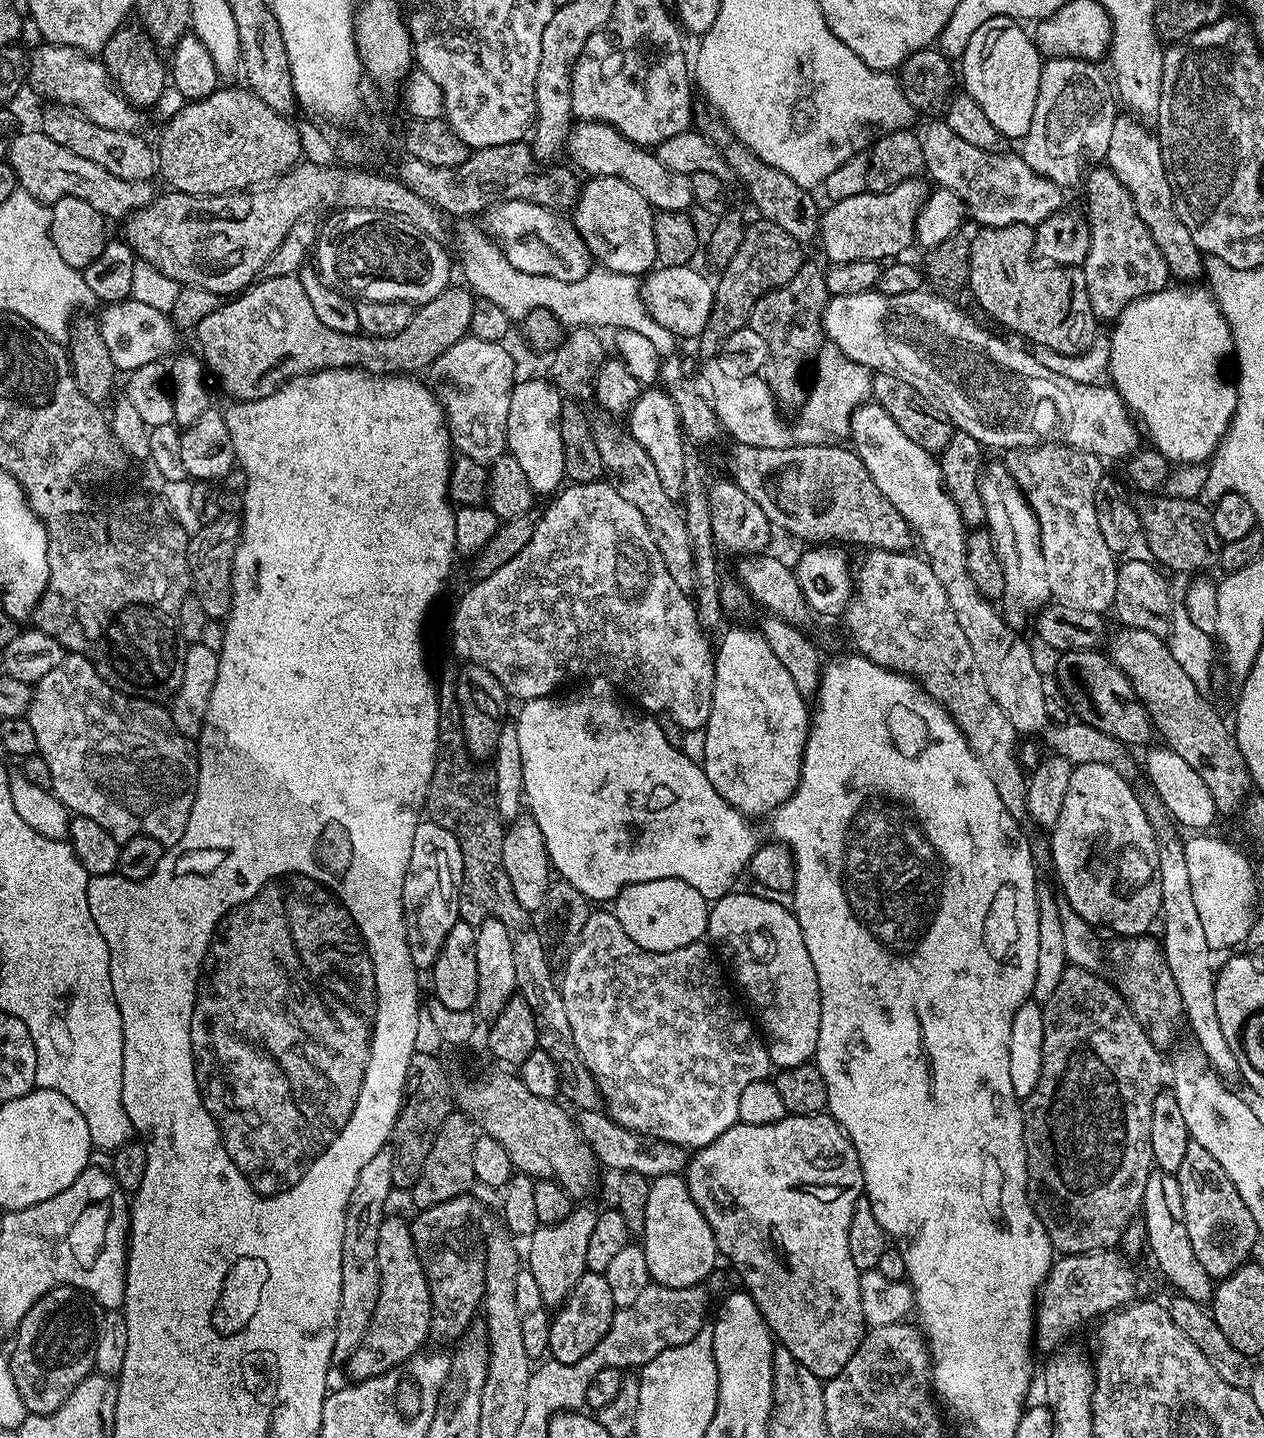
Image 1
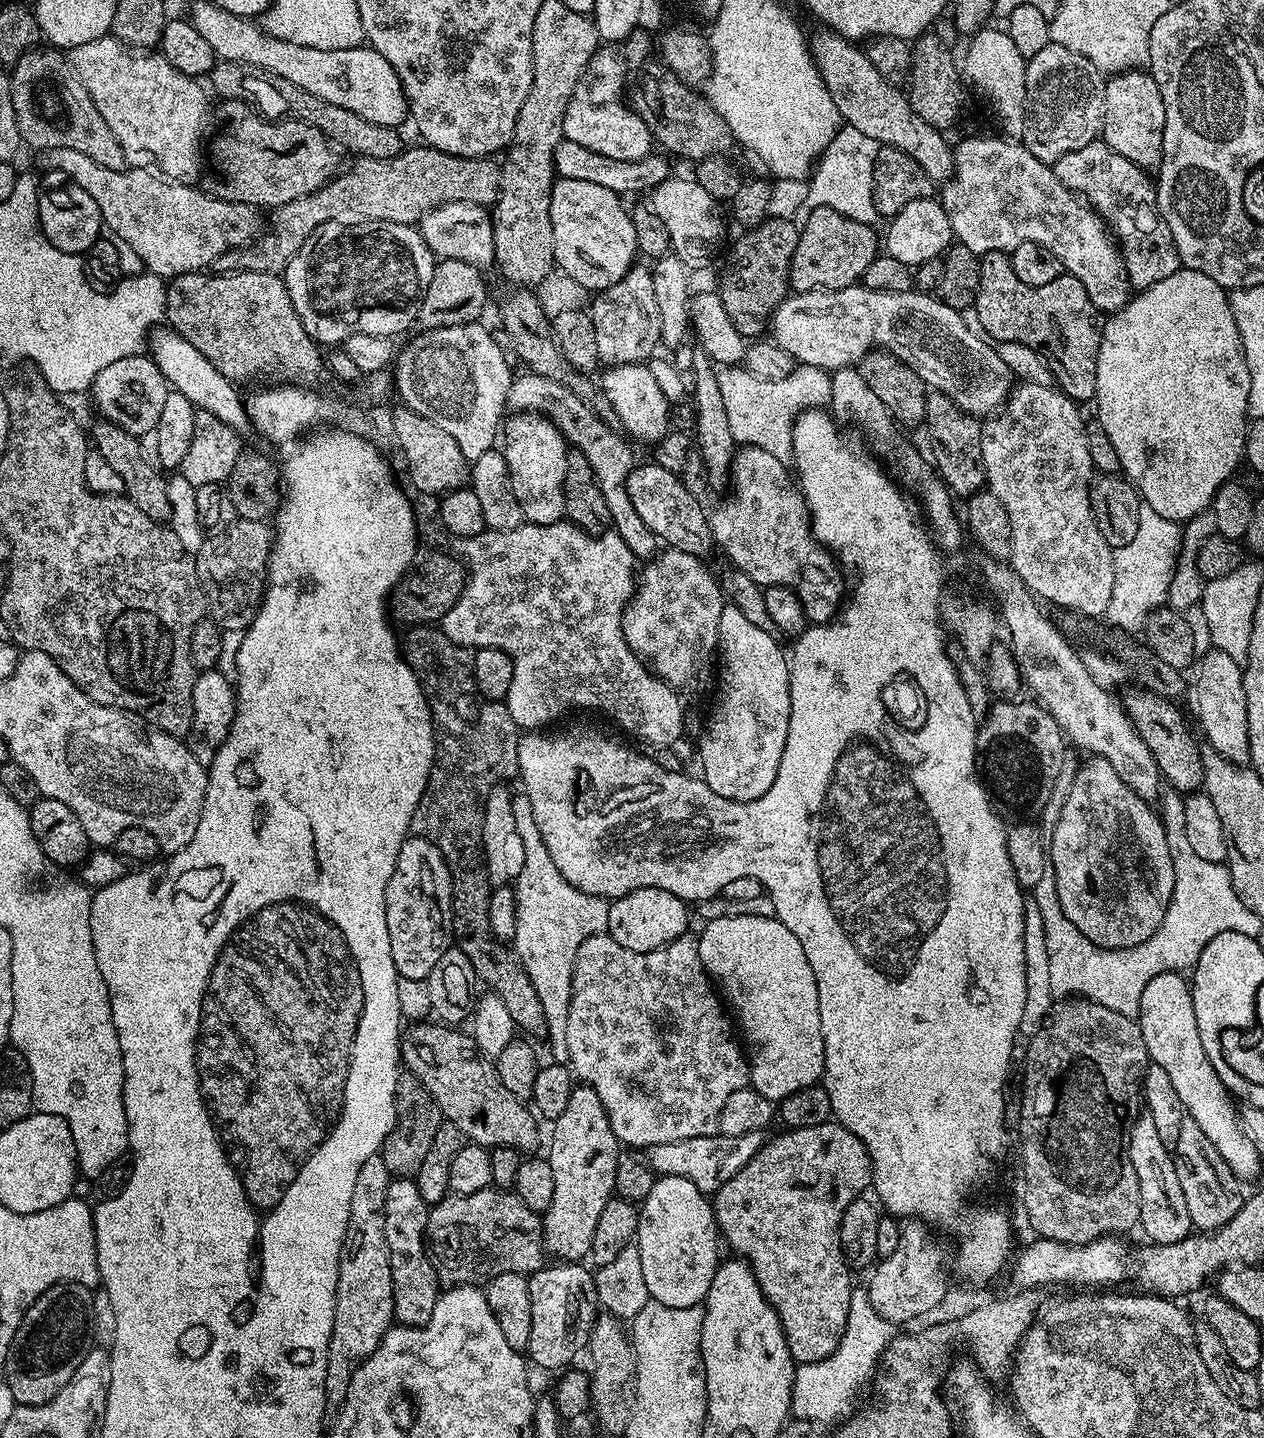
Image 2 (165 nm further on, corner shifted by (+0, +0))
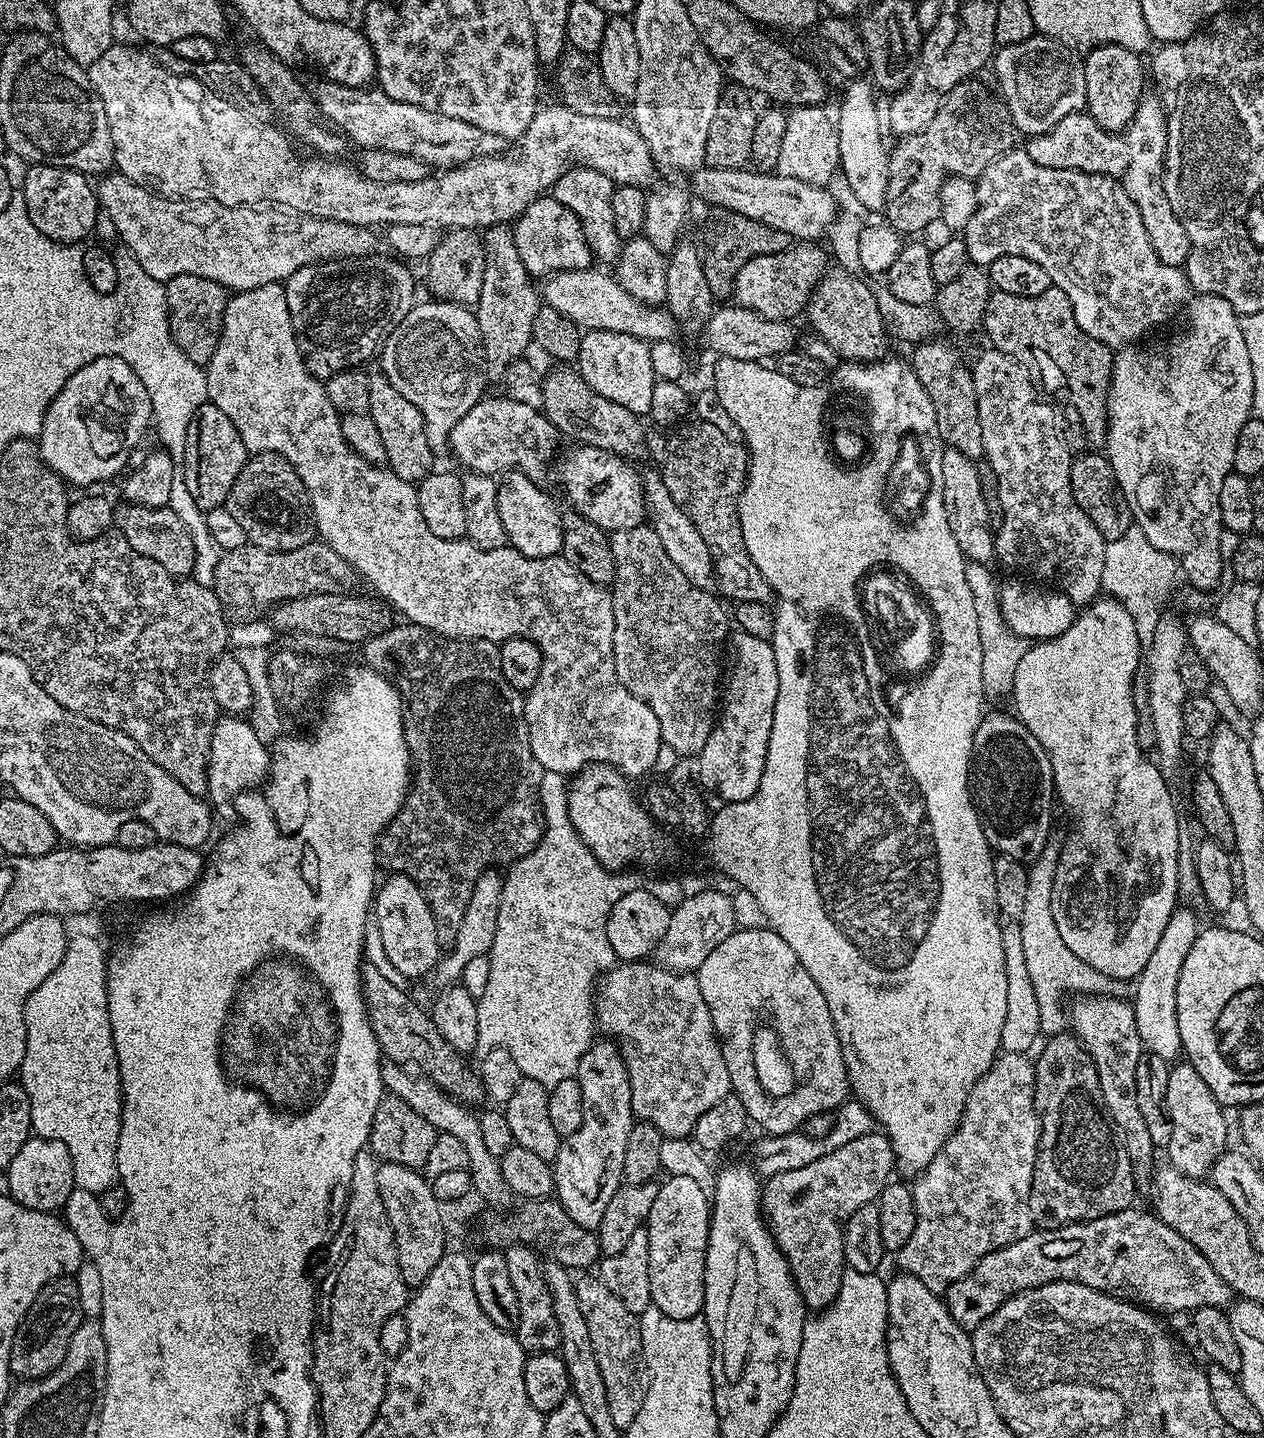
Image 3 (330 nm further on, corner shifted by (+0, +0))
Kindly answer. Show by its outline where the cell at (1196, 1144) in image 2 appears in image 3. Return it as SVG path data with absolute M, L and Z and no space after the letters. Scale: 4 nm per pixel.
M1176 1062L1168 1069L1170 1082L1166 1082L1166 1106L1168 1116L1172 1119L1172 1129L1170 1130L1170 1146L1166 1150L1169 1156L1171 1167L1176 1168L1184 1176L1189 1176L1195 1180L1204 1180L1209 1175L1216 1159L1229 1147L1228 1144L1228 1120L1224 1117L1225 1109L1210 1094L1210 1086L1202 1082L1202 1074L1194 1070L1194 1066L1187 1062Z

